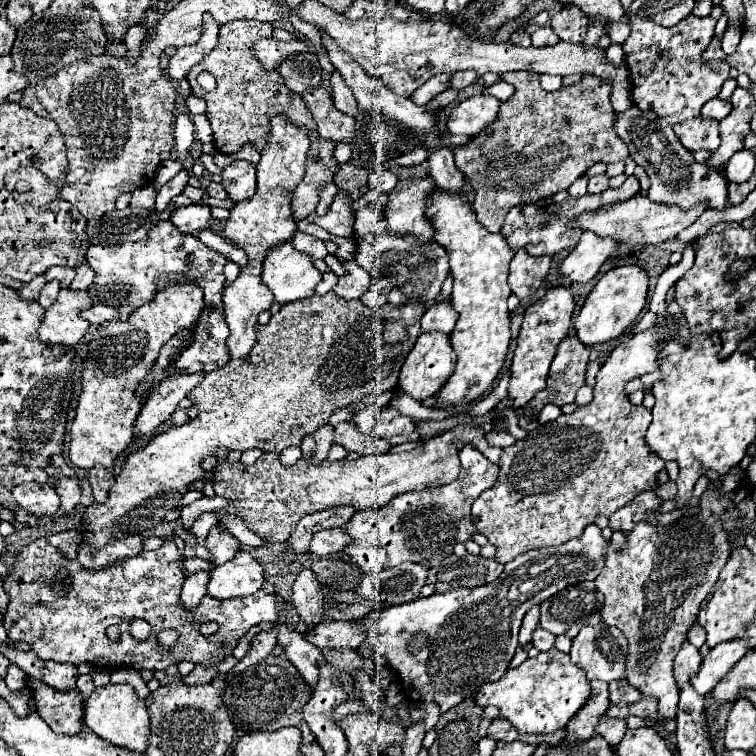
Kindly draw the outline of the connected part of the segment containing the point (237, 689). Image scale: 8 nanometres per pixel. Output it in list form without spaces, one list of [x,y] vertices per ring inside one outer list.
[[[268,655],[260,663],[232,677],[224,691],[224,705],[240,731],[278,731],[282,727],[298,727],[304,743],[312,743],[316,737],[302,719],[302,707],[308,703],[310,695],[310,689],[304,685],[300,673],[288,659],[282,655]]]

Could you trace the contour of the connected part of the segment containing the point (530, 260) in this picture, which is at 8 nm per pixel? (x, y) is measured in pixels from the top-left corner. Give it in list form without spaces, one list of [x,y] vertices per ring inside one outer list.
[[[518,249],[514,253],[514,259],[510,261],[510,275],[508,283],[512,293],[518,299],[530,297],[544,281],[544,277],[550,271],[552,257],[542,255],[542,257],[532,257],[528,255],[526,249]]]

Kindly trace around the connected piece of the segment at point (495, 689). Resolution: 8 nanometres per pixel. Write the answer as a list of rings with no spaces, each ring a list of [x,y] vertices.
[[[552,647],[536,659],[526,659],[520,667],[508,669],[500,681],[486,683],[476,695],[478,705],[500,707],[500,717],[508,719],[520,733],[554,733],[568,725],[578,709],[586,705],[592,695],[586,673],[578,669],[568,653]]]

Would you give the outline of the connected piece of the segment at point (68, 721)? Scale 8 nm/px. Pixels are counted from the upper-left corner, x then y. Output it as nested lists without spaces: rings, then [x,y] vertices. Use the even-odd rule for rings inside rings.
[[[28,679],[28,687],[34,693],[34,705],[38,715],[48,723],[54,733],[76,735],[82,731],[84,721],[84,699],[78,687],[68,691],[52,689],[44,685],[40,679]]]

